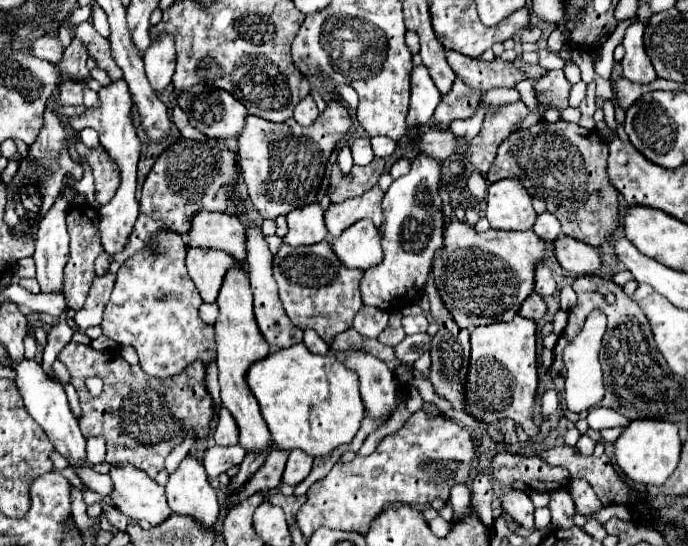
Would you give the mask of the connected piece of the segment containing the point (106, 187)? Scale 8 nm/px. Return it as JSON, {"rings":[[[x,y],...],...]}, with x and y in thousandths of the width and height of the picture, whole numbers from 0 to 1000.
{"rings":[[[142,269],[137,277],[122,277],[122,288],[134,302],[137,335],[140,335],[140,368],[145,375],[154,375],[169,353],[174,324],[169,324],[169,310],[163,310],[163,295],[157,295],[157,288],[151,288],[148,269]]]}

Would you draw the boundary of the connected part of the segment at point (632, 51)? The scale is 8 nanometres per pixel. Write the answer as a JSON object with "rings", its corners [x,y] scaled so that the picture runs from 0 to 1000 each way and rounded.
{"rings":[[[927,35],[924,42],[919,42],[910,53],[910,68],[907,68],[907,90],[910,101],[901,112],[904,119],[904,137],[907,145],[919,148],[919,152],[933,152],[942,156],[948,152],[956,137],[945,115],[945,104],[936,93],[936,79],[933,79],[933,64],[936,64],[936,42]]]}

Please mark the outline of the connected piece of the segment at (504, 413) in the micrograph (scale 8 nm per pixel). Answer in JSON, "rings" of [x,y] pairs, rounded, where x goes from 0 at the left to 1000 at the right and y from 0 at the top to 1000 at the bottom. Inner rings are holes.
{"rings":[[[750,577],[741,592],[715,592],[692,599],[683,610],[686,647],[677,705],[677,753],[695,771],[727,771],[741,764],[756,775],[770,804],[779,804],[782,782],[773,775],[776,723],[782,709],[779,687],[779,592]]]}

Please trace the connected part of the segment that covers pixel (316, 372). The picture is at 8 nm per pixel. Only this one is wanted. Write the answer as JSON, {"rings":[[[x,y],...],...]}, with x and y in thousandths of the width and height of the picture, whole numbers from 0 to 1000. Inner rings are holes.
{"rings":[[[439,628],[424,632],[419,639],[404,639],[392,647],[390,654],[372,661],[358,683],[358,701],[363,716],[369,720],[372,734],[378,738],[381,764],[404,822],[416,822],[416,826],[439,822],[453,837],[477,833],[485,819],[512,808],[512,800],[517,797],[523,782],[526,760],[529,760],[529,738],[523,731],[517,683],[503,676],[491,661],[491,654],[485,654],[483,647],[474,654],[465,654],[465,650],[451,647]]]}

